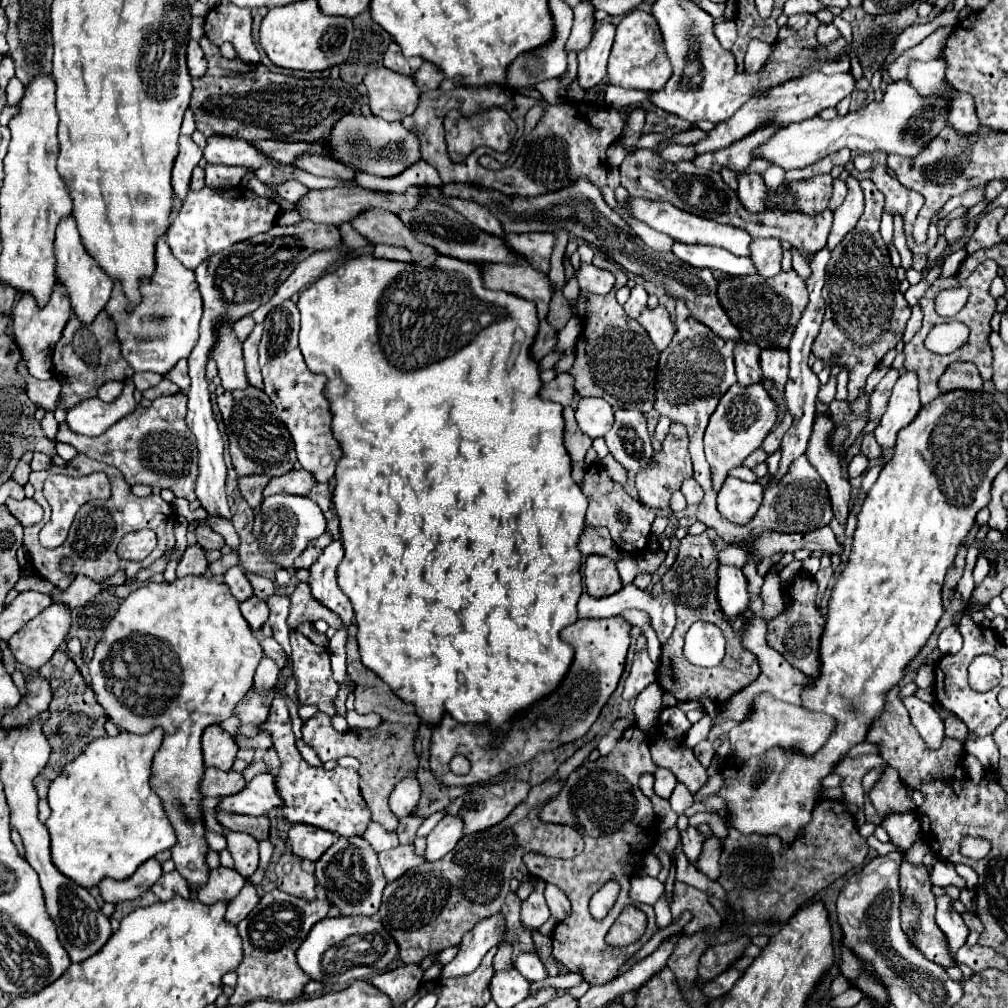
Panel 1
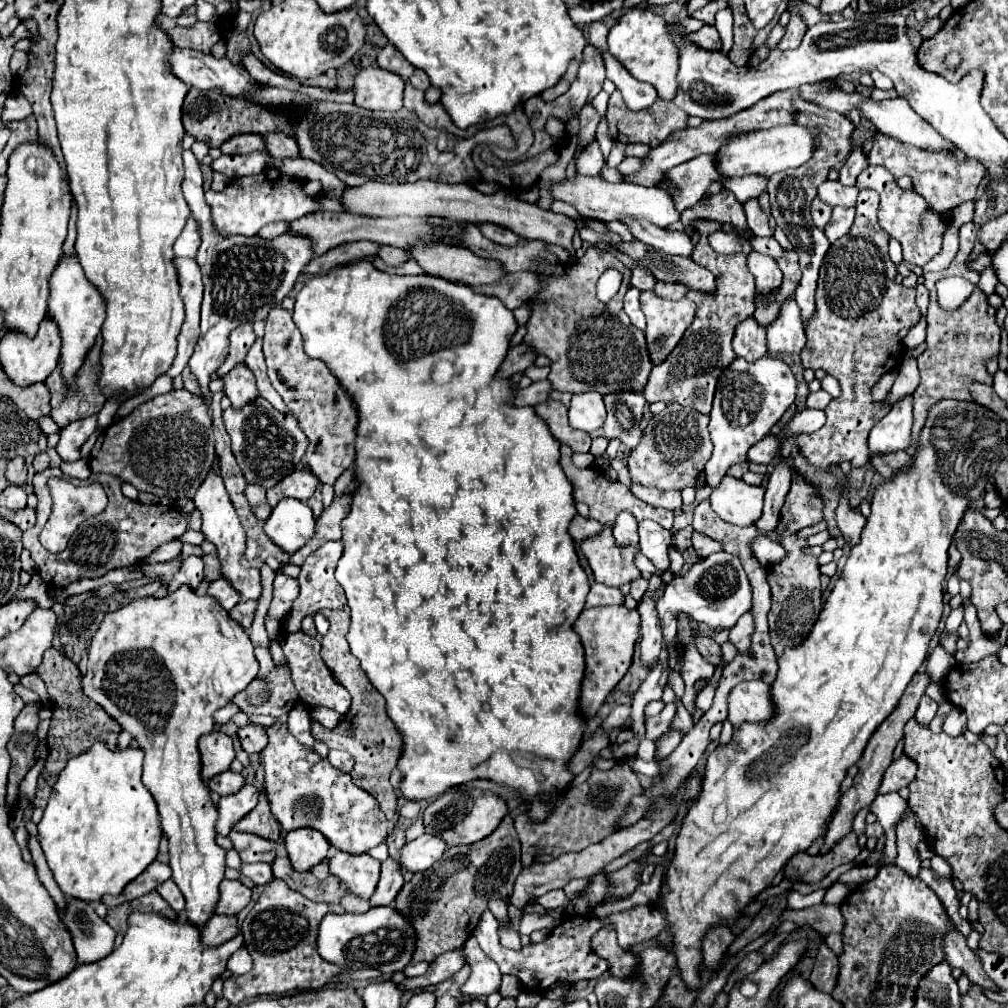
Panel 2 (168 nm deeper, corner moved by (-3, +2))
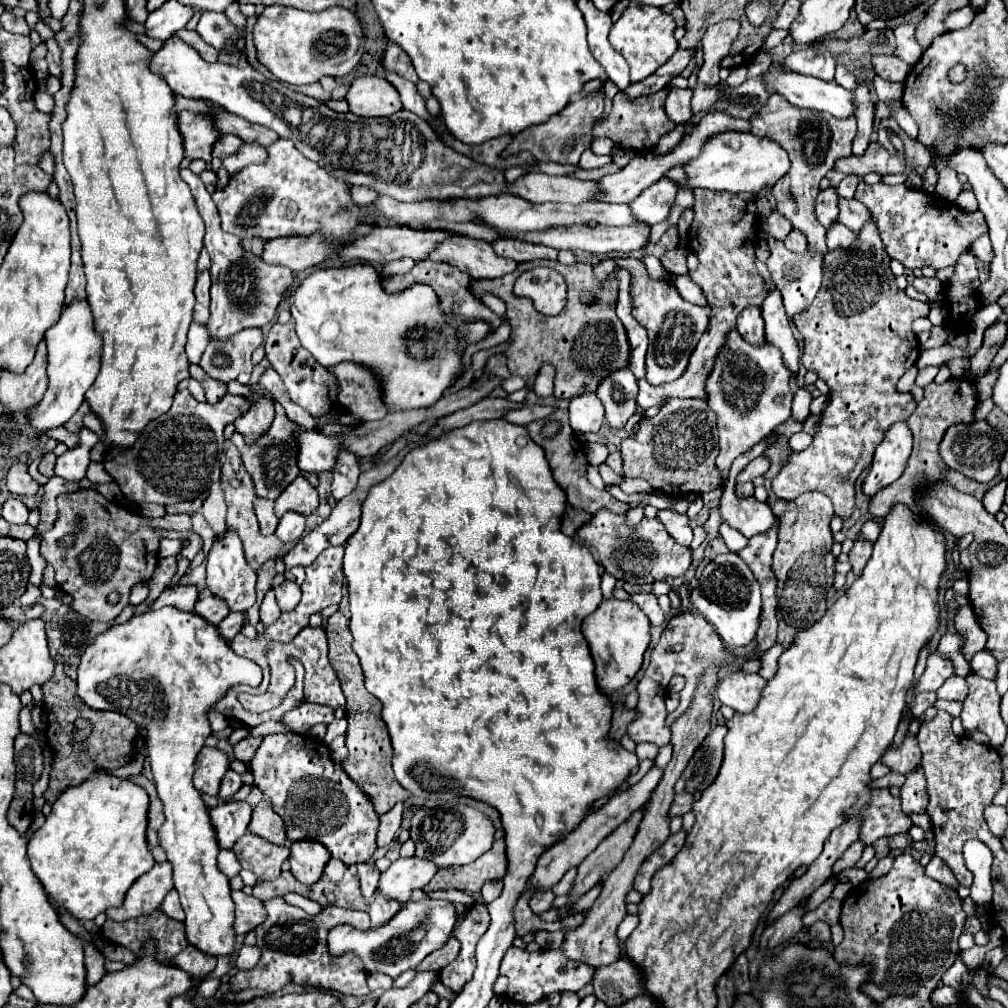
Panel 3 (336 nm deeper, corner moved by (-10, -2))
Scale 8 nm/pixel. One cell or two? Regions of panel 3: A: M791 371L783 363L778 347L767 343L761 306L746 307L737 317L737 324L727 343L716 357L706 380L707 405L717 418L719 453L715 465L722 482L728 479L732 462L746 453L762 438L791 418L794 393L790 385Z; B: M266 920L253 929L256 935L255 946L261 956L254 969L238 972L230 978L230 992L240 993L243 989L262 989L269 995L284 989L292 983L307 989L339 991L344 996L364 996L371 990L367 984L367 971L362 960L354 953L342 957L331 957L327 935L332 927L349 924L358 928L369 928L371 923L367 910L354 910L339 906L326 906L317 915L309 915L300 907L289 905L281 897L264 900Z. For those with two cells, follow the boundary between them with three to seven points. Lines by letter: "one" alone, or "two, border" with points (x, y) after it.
A: two, border (735, 327), (737, 332), (749, 344), (758, 347), (765, 342)
B: one

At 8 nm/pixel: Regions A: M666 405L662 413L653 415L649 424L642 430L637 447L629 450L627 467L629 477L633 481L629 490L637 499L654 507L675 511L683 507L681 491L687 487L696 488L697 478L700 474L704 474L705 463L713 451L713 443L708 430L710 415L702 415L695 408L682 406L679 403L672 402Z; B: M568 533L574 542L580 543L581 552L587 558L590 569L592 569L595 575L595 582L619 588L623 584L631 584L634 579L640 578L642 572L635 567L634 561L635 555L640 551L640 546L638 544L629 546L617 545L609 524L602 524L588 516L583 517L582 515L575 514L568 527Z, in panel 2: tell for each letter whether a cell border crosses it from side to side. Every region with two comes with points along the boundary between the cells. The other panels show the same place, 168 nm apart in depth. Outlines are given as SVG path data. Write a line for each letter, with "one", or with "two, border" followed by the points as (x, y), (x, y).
A: two, border (632, 483), (636, 482), (659, 489), (675, 489), (680, 491)
B: two, border (603, 524), (598, 532), (583, 538), (579, 542)

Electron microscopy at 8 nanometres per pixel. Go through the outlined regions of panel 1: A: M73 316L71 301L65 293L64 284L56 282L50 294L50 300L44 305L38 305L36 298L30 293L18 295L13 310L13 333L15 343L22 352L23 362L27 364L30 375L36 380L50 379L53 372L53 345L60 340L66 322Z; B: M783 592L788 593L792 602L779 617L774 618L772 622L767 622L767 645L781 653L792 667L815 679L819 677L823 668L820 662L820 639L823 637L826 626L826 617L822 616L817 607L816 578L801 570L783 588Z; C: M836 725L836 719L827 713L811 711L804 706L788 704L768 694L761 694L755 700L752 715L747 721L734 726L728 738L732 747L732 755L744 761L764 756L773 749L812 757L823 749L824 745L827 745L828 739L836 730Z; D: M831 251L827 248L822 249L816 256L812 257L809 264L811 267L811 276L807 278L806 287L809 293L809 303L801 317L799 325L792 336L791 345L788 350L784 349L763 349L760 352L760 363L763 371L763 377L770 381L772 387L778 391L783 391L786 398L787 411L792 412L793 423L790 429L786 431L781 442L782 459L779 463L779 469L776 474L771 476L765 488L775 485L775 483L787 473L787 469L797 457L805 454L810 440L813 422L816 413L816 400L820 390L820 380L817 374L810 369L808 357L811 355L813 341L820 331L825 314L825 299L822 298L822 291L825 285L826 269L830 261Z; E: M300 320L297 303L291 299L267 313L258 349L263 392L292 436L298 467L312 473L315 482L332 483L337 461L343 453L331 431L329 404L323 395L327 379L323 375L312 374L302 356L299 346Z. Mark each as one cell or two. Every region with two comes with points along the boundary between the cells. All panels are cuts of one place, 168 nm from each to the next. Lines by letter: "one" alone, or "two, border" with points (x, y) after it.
A: one
B: one
C: one
D: two, border (788, 350), (788, 373), (784, 391)
E: one

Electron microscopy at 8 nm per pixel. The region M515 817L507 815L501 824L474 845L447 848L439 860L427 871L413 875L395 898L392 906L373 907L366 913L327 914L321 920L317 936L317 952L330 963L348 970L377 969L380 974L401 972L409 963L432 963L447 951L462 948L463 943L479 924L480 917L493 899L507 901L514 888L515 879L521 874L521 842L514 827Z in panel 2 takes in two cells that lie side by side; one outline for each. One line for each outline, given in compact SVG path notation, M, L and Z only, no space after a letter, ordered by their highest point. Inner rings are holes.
M507 815L501 824L488 835L474 845L456 846L447 848L439 860L427 871L413 875L411 881L406 882L395 898L393 906L410 920L417 934L416 948L412 963L432 963L440 955L447 951L462 948L463 943L473 929L479 924L480 917L488 908L488 902L493 899L507 901L514 888L515 879L521 874L522 866L521 842L514 827L515 817Z
M392 905L373 907L366 913L327 914L321 920L317 936L317 952L330 963L348 970L377 969L380 974L401 972L412 962L417 934L410 920Z

